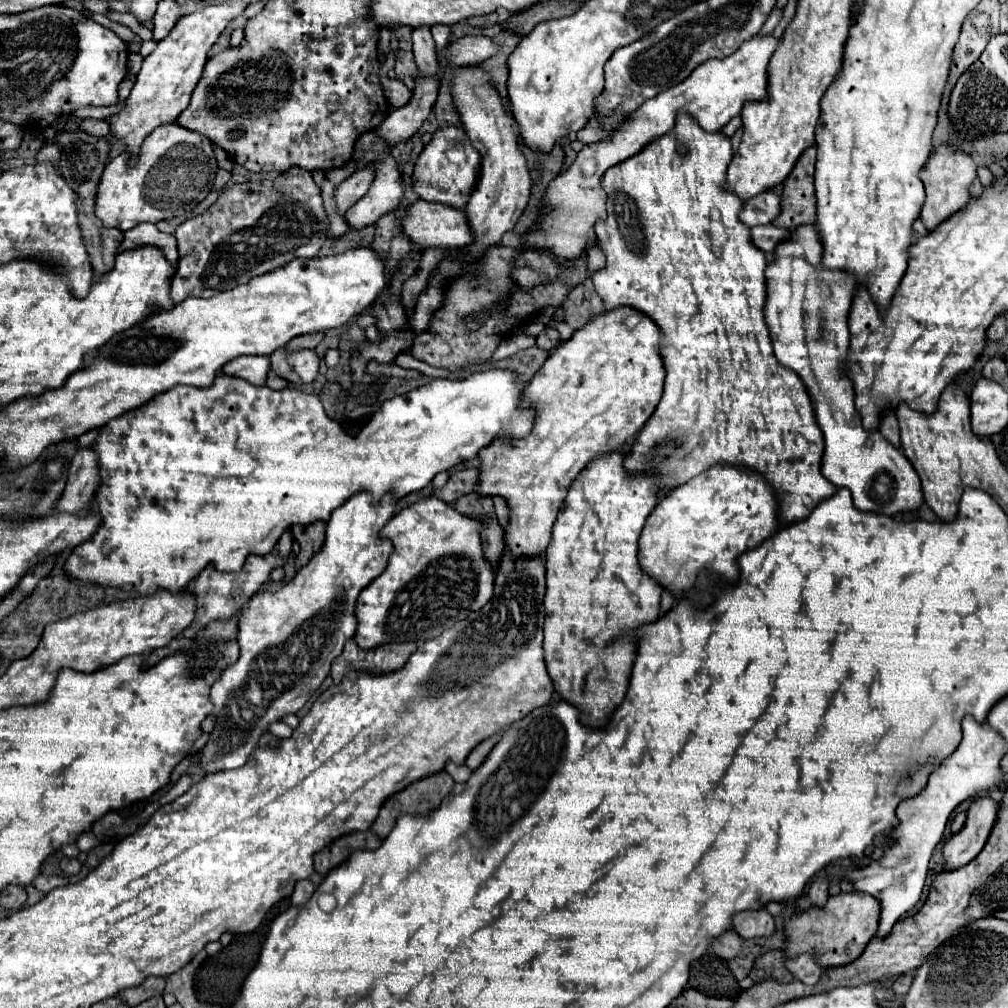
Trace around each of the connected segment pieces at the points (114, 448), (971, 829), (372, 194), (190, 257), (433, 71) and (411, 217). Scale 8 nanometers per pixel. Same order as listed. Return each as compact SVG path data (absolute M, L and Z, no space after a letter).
M491 369L483 373L473 373L467 379L461 381L449 381L449 379L435 379L419 389L413 389L405 395L393 397L381 405L381 409L371 417L371 421L359 431L355 437L347 435L337 421L329 419L323 411L321 401L317 395L307 395L299 389L281 389L273 391L269 387L255 387L243 379L229 377L225 373L219 373L215 379L215 385L209 389L199 389L199 387L189 387L189 385L177 385L171 387L157 397L153 397L149 403L145 403L139 409L133 409L129 413L123 413L117 419L111 419L107 425L99 429L99 437L93 441L93 451L97 453L97 465L99 465L99 487L95 491L95 497L91 501L91 507L95 513L99 513L101 523L97 527L95 537L87 539L87 543L81 543L71 551L71 555L65 559L65 575L77 583L97 583L97 585L107 585L107 587L117 587L129 593L139 593L139 595L153 595L155 591L173 591L179 593L187 583L209 563L213 563L219 571L239 571L247 559L249 553L255 555L267 555L275 543L279 541L281 533L291 529L293 525L311 525L315 521L329 521L329 515L333 509L343 505L349 497L355 493L367 491L373 495L373 503L379 503L385 493L395 495L395 499L401 499L417 489L423 489L425 485L431 483L431 479L441 473L449 471L461 461L477 457L477 451L487 447L495 437L523 437L531 431L533 427L533 409L521 409L519 399L521 399L521 389L523 385L519 383L517 375L513 371L505 369Z
M989 797L973 799L963 829L959 833L953 833L951 839L943 845L945 869L959 869L981 853L997 819L997 807L999 803Z
M373 131L373 133L367 133L367 135L361 135L361 139L357 141L357 149L371 151L371 153L379 159L379 163L377 163L375 181L373 181L369 193L367 193L363 199L359 199L359 201L345 213L345 219L347 219L347 223L349 223L351 229L363 229L363 227L375 225L385 213L391 213L393 209L397 209L397 207L399 207L399 201L401 201L401 197L403 197L403 185L401 185L401 173L399 173L399 169L397 169L397 161L391 157L387 145L383 145L383 143L377 139L375 131Z
M291 167L277 179L261 179L237 183L221 191L219 199L201 215L187 219L175 231L179 245L179 267L171 281L171 299L181 303L189 295L213 297L219 291L227 291L235 285L247 283L255 275L265 275L287 265L293 259L313 259L319 255L325 239L329 237L329 217L323 207L321 189L313 181L309 171Z
M429 27L413 29L413 53L415 53L415 63L417 63L417 69L419 69L421 77L439 75L435 43L431 39Z
M417 199L415 203L411 203L405 209L405 215L401 219L401 227L403 227L403 233L407 235L407 239L411 243L415 243L419 249L429 249L429 247L461 249L461 247L465 247L473 241L473 235L469 231L467 217L465 217L463 211L441 205L441 203L429 203L429 201L423 201L423 199Z

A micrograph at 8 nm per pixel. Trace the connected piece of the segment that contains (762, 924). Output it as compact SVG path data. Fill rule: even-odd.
M765 909L739 911L733 915L733 929L743 939L751 939L751 937L761 937L761 935L771 935L775 931L775 921L771 913L767 913Z

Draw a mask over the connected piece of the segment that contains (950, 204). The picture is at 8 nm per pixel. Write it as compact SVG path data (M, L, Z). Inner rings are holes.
M939 145L939 147L935 147L935 151L931 153L931 159L919 171L919 179L925 185L925 203L921 207L919 219L923 221L923 225L929 231L935 229L943 219L951 217L953 213L957 213L959 209L963 209L967 205L967 201L971 199L969 185L977 177L975 169L977 169L975 161L965 151L961 151L957 145Z

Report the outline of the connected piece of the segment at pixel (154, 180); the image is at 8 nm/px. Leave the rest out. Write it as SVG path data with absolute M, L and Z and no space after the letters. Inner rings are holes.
M175 123L155 129L145 139L141 153L133 159L133 167L129 165L129 159L127 153L121 153L101 175L95 215L101 219L103 227L127 231L139 223L159 223L185 215L209 195L219 169L211 141Z

